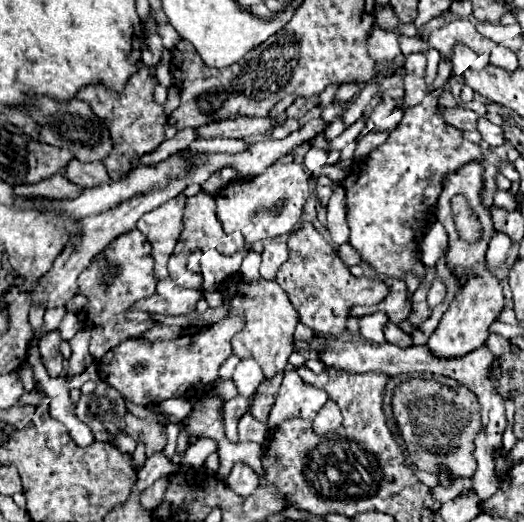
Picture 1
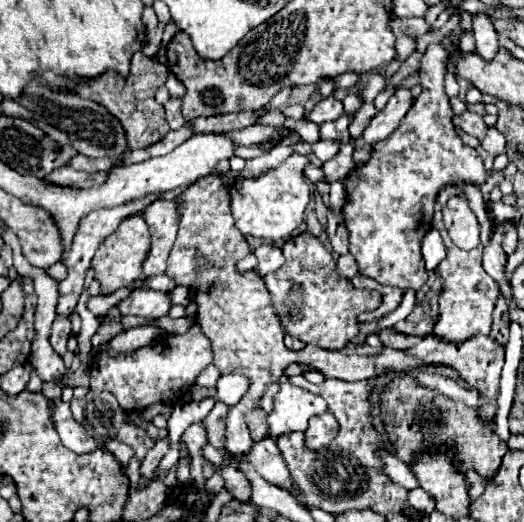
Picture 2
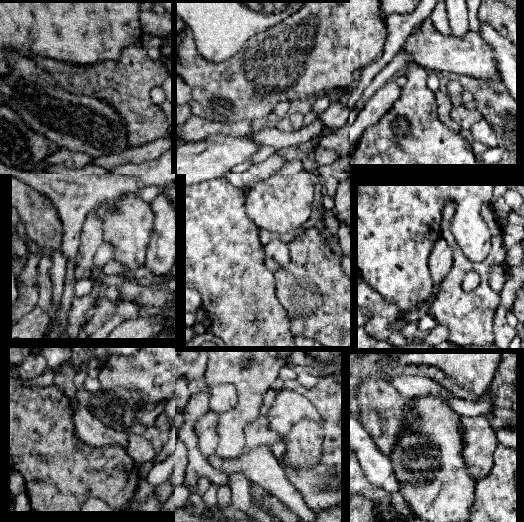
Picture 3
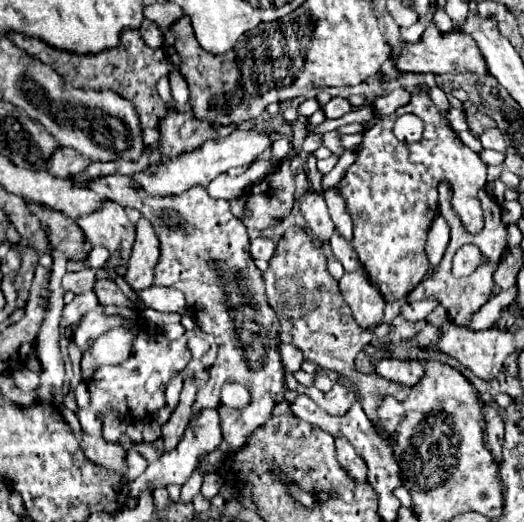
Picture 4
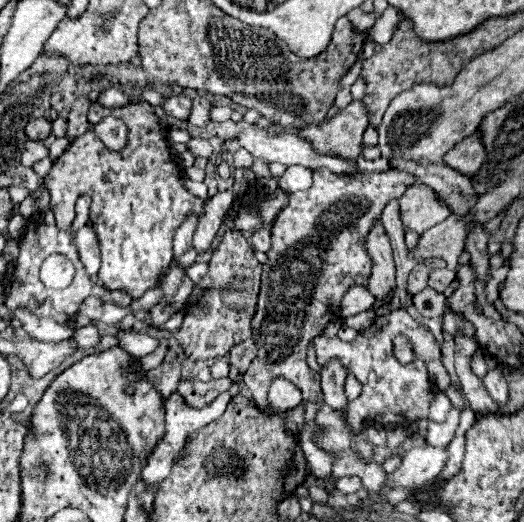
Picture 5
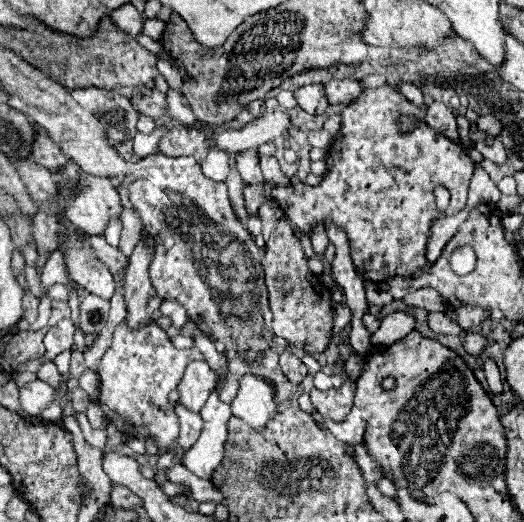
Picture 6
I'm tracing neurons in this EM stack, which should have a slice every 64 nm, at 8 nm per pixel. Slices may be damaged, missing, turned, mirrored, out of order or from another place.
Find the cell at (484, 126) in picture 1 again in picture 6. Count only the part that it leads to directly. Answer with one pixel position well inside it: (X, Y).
(490, 148)

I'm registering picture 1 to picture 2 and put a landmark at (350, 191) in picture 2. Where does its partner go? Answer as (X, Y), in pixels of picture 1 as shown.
(349, 187)

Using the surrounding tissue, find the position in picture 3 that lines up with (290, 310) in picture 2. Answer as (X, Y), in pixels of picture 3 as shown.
(301, 308)

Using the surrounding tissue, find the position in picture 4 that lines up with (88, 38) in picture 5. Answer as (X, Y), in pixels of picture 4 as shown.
(427, 42)

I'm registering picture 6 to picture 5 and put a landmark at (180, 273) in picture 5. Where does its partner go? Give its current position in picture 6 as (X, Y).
(340, 266)

